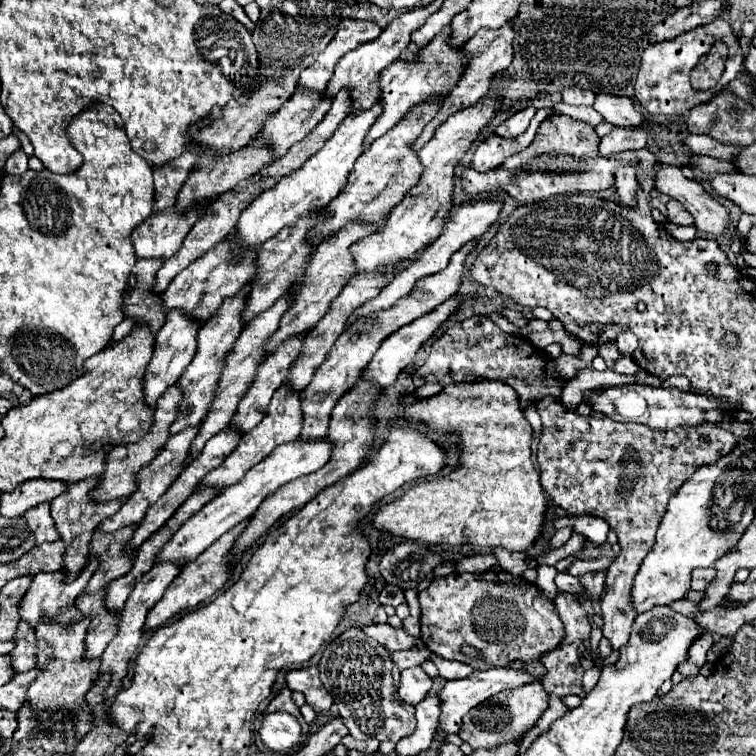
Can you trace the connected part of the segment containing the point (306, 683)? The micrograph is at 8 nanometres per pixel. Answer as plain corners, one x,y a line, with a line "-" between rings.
316,666
292,670
286,674
286,680
292,692
302,692
306,696
306,704
310,704
316,714
324,714
330,710
332,698
330,698
330,692
320,682

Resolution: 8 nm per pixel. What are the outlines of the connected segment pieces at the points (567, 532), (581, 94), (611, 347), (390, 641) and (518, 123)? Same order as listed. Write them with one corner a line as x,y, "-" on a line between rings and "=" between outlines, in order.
564,527
556,531
556,533
552,536
549,541
549,549
554,550
558,549
565,545
565,543
569,540
573,532
572,527
=
564,88
562,90
562,100
566,104
586,104
586,106
592,106
594,98
596,96
590,90
580,90
580,88
=
604,342
604,344
600,344
600,346
598,346
598,354
606,360
608,368
612,368
618,358
622,358
622,354
618,352
618,348
616,348
614,342
=
372,624
372,626
366,626
362,630
366,632
366,636
378,640
390,652
410,650
418,642
418,636
410,636
404,628
392,628
390,624
=
526,108
526,110
516,112
514,116
510,116
504,124
500,124
496,128
496,134
502,136
502,138
516,138
516,136
520,136
522,132
526,132
526,128
528,128
530,120
534,118
534,114
536,114
536,108

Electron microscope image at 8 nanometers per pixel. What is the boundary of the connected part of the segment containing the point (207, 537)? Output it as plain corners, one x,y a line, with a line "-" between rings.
320,438
320,440
294,440
294,442
274,448
270,452
270,456
266,456
260,464
252,466
240,482
226,486
220,492
220,496
210,500
198,514
194,514
186,524
182,524
180,530
170,538
170,542
160,550
160,556
156,558
156,562
170,560
170,562
186,564
186,562
198,558
224,532
232,530
238,522
252,516
266,496
274,494
280,486
284,486
290,480
296,480
300,476
320,470
330,460
330,452
332,452
330,446
332,446
330,440

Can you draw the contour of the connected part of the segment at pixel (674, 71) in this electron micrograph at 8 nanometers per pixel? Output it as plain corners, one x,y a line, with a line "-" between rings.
714,20
702,28
694,28
690,32
684,32
682,36
676,36
674,40
662,40
658,44
648,44
642,56
642,64
640,64
640,72
634,84
634,94
636,100
650,112
650,114
686,114
690,108
706,104
712,96
714,90
694,90
690,86
690,70
698,64
698,60
710,52
712,44
724,40
724,44
728,46
730,54
726,60
726,70
718,82
718,92
722,92
730,80
734,80
738,76
738,72
742,70
742,62
744,62
744,52
740,48
738,38
732,32
732,26
726,20

